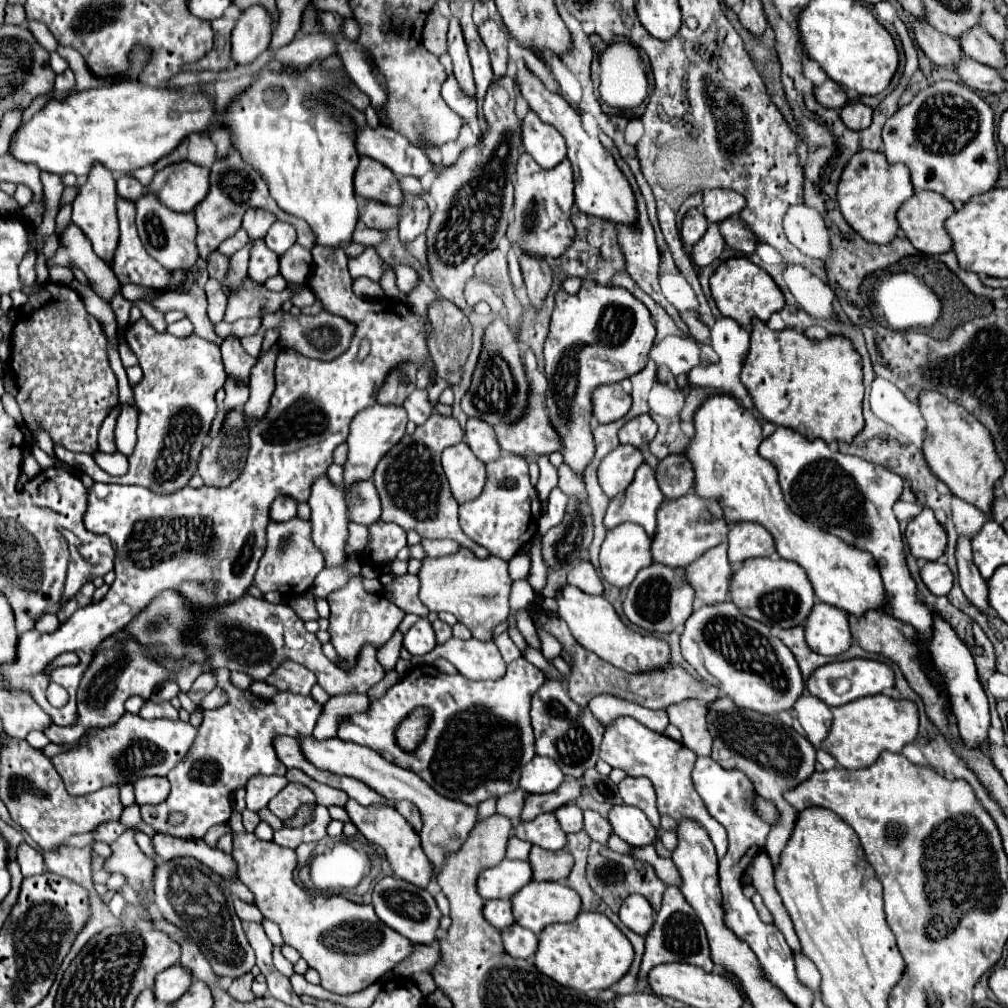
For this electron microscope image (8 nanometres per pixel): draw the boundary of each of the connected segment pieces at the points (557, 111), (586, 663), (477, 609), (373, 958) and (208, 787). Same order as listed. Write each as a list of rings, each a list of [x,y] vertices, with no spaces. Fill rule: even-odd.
[[[523,61],[517,63],[515,81],[519,85],[521,95],[525,97],[529,107],[533,111],[537,111],[541,121],[553,125],[567,141],[567,149],[569,149],[567,157],[569,157],[573,171],[575,171],[575,207],[581,213],[595,215],[595,217],[601,217],[601,219],[609,219],[613,223],[621,223],[621,221],[633,223],[635,199],[633,199],[633,193],[631,193],[627,179],[623,177],[623,173],[615,165],[609,151],[601,145],[601,141],[597,137],[589,137],[585,133],[585,129],[581,125],[581,117],[575,113],[575,109],[559,93],[549,91],[543,85],[543,81],[531,69],[525,67]]]
[[[543,615],[543,625],[545,629],[549,629],[551,633],[555,633],[555,637],[561,641],[563,649],[569,649],[569,653],[573,653],[573,673],[569,675],[569,683],[567,683],[567,693],[569,697],[581,705],[581,707],[587,707],[587,703],[597,697],[597,695],[615,695],[615,697],[621,697],[625,701],[633,701],[633,703],[639,703],[643,707],[649,707],[649,709],[665,709],[669,705],[675,705],[675,703],[681,703],[685,699],[703,699],[703,701],[709,701],[707,697],[711,695],[709,693],[709,687],[703,687],[699,685],[689,673],[685,673],[681,667],[677,665],[671,665],[671,669],[663,669],[663,671],[653,671],[653,673],[641,673],[641,675],[629,675],[609,663],[605,663],[603,659],[599,659],[593,651],[587,651],[583,645],[579,645],[575,641],[575,637],[571,635],[567,623],[559,617],[549,617],[549,615]]]
[[[461,547],[455,557],[427,557],[423,561],[421,573],[421,591],[419,597],[427,609],[449,611],[453,613],[459,623],[463,623],[475,639],[491,641],[493,629],[509,617],[509,591],[511,591],[511,577],[507,573],[507,563],[499,557],[477,559],[469,549]]]
[[[233,833],[233,859],[237,863],[239,881],[247,885],[249,891],[255,895],[255,903],[261,909],[263,917],[279,925],[283,941],[295,947],[301,953],[301,957],[307,961],[307,965],[321,975],[321,987],[325,987],[327,991],[337,995],[351,995],[363,991],[365,987],[375,983],[385,971],[401,963],[401,959],[409,957],[413,943],[401,937],[399,933],[393,933],[393,929],[381,923],[379,917],[373,913],[371,905],[353,903],[343,895],[313,897],[305,889],[299,889],[291,875],[297,867],[297,855],[294,850],[282,847],[273,841],[261,841],[253,833]]]
[[[189,635],[189,641],[183,641],[183,647],[183,659],[173,659],[171,655],[155,655],[149,651],[145,655],[171,673],[177,673],[193,663],[201,665],[205,673],[215,675],[217,687],[223,689],[229,701],[227,705],[203,713],[203,723],[199,727],[197,739],[193,741],[187,755],[167,775],[171,783],[169,797],[159,805],[143,805],[141,817],[155,831],[163,831],[175,837],[203,839],[209,827],[229,821],[231,793],[235,789],[247,785],[253,775],[285,775],[287,767],[277,759],[273,739],[277,735],[309,737],[323,711],[323,705],[317,703],[313,697],[303,697],[289,691],[279,691],[269,701],[259,699],[249,689],[237,689],[229,679],[229,669],[213,669],[209,663],[209,655],[197,641],[197,637]],[[171,813],[185,813],[185,821],[181,825],[169,825]]]

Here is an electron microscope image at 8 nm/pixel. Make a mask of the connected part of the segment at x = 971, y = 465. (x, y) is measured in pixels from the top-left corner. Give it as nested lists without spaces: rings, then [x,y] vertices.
[[[921,393],[919,409],[927,421],[923,455],[929,469],[951,489],[951,493],[957,499],[975,505],[987,517],[991,517],[993,513],[991,507],[995,501],[995,493],[993,493],[995,481],[1003,477],[1005,467],[995,453],[995,445],[989,429],[977,423],[977,419],[969,411],[941,397],[941,393]]]

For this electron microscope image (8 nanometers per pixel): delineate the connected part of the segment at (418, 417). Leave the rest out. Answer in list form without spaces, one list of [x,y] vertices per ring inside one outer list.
[[[413,391],[405,403],[403,403],[407,415],[409,415],[409,421],[413,421],[415,425],[421,425],[427,421],[427,417],[433,413],[431,409],[431,403],[427,401],[427,393],[425,391]]]

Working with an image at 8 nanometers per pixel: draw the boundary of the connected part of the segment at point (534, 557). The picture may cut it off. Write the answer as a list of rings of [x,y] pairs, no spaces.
[[[533,543],[533,547],[531,547],[531,571],[529,571],[527,581],[533,587],[533,591],[537,595],[541,595],[541,591],[545,589],[545,583],[547,583],[547,567],[541,561],[541,543]]]

